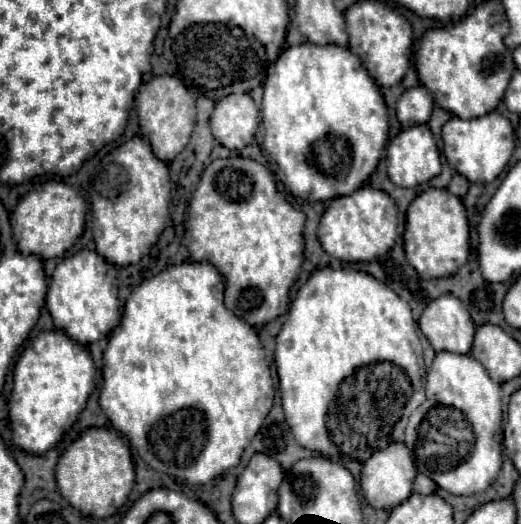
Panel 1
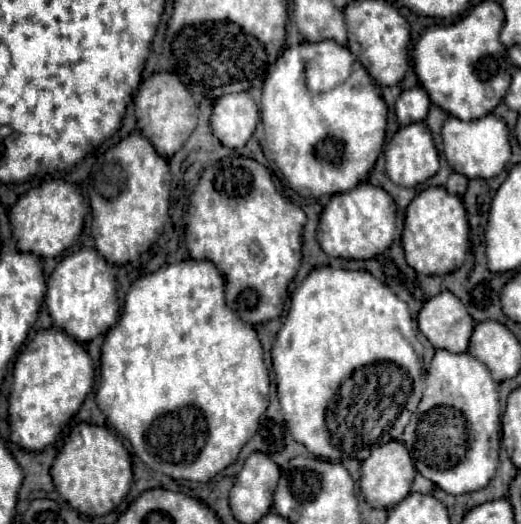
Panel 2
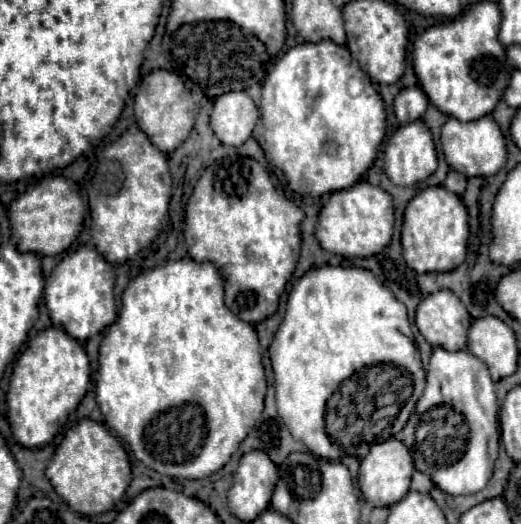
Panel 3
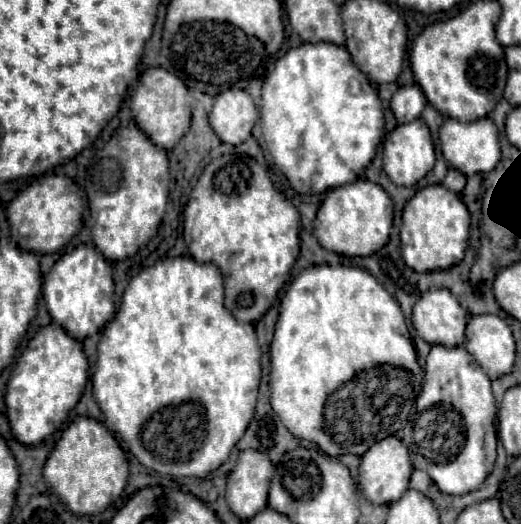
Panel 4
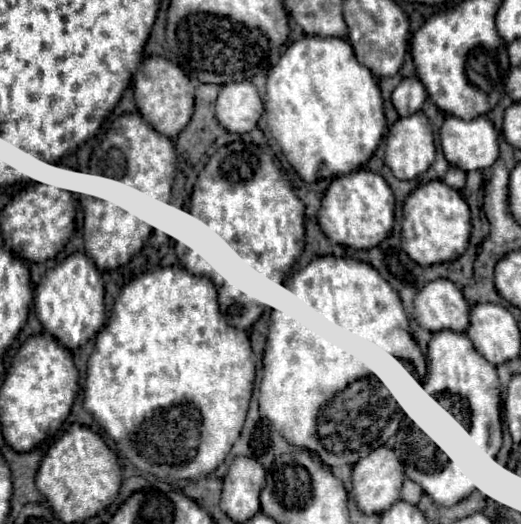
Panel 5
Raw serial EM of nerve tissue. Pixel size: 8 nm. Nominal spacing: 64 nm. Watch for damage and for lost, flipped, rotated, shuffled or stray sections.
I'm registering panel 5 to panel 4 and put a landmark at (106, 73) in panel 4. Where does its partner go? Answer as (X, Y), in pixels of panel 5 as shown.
(112, 64)

